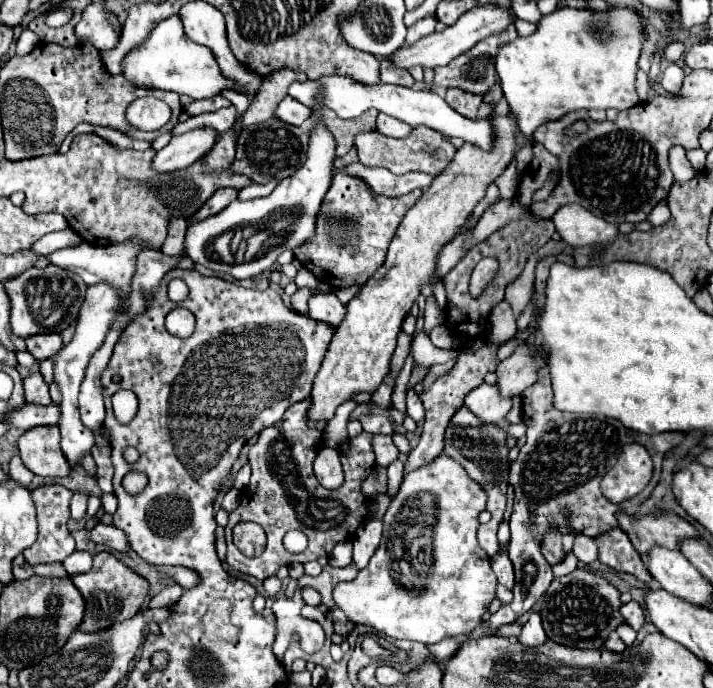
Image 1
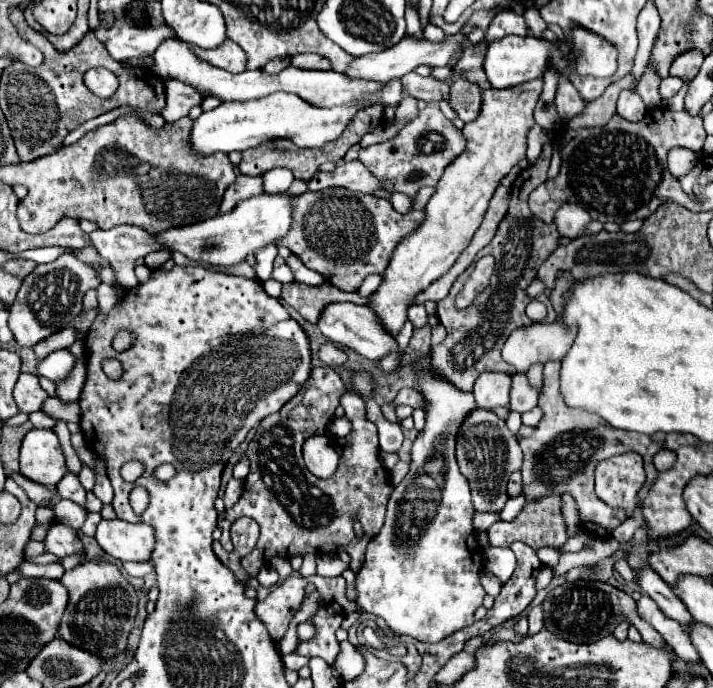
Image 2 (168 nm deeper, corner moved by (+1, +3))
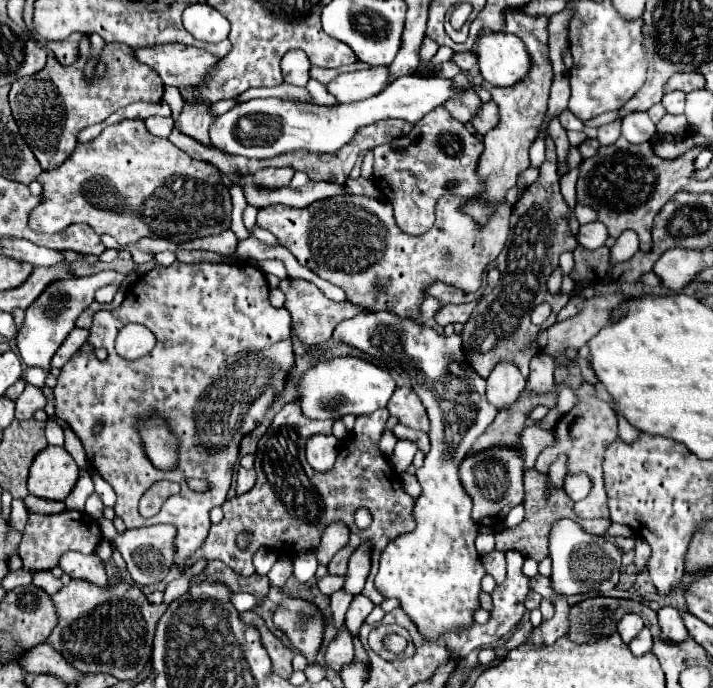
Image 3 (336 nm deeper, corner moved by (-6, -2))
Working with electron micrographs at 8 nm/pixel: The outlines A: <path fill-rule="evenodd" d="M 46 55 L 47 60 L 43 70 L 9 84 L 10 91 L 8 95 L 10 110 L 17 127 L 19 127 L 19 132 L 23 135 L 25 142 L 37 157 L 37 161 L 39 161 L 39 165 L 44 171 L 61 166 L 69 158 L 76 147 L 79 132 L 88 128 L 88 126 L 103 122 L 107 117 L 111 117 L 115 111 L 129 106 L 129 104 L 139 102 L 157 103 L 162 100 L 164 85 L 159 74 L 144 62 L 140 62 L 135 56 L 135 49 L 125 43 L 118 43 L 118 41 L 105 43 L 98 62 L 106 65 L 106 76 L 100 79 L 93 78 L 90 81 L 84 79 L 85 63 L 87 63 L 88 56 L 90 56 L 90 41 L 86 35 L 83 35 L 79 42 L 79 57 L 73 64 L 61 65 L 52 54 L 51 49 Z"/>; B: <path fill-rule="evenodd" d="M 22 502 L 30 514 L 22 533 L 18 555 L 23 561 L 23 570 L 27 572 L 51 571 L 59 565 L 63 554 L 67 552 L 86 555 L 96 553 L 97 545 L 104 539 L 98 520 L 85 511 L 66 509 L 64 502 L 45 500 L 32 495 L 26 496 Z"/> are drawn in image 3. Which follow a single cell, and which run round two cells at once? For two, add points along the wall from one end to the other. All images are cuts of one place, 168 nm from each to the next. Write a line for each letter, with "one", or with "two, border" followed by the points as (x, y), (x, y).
A: one
B: two, border (66, 509), (50, 514), (30, 513)

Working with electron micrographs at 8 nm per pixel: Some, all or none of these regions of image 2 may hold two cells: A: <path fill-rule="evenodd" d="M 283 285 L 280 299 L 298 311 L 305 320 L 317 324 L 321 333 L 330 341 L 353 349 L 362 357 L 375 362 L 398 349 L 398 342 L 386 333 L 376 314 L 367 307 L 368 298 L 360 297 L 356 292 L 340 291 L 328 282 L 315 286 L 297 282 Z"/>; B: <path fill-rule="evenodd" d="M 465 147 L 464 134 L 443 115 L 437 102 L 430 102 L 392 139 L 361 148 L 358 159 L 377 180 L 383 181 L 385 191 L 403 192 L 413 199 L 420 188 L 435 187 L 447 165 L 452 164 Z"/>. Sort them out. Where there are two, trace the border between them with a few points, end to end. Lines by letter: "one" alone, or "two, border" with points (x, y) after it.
A: two, border (366, 306), (350, 301), (333, 301), (319, 313), (317, 323)
B: one

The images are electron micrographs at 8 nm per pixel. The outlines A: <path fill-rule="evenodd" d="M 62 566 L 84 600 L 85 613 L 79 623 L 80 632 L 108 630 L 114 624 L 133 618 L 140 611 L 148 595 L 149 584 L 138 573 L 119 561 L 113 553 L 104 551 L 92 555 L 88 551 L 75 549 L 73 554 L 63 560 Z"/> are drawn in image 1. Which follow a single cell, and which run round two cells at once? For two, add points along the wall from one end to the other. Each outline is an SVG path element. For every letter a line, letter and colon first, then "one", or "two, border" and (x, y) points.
A: two, border (92, 555), (91, 563), (86, 571), (70, 576)

